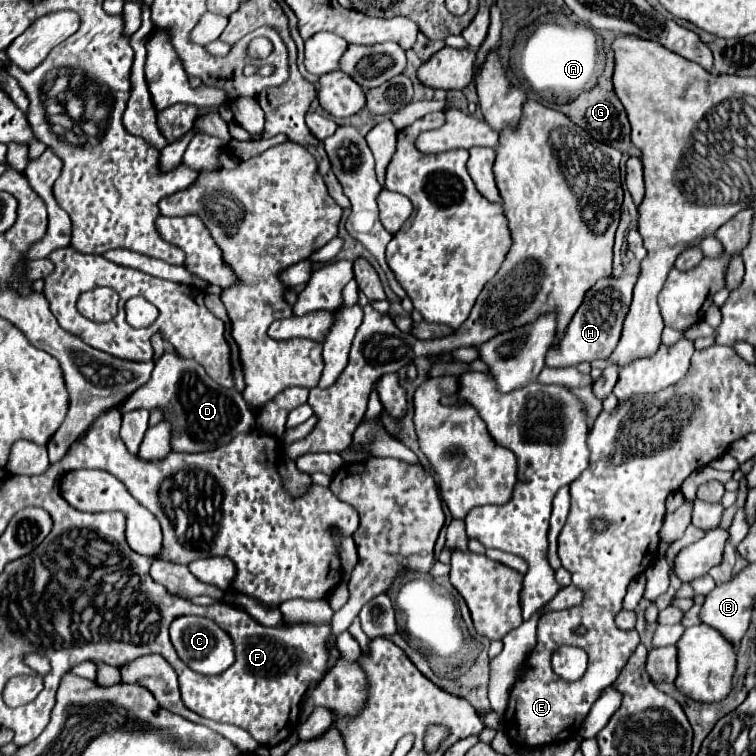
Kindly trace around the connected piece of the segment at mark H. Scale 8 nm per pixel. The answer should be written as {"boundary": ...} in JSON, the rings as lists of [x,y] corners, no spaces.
{"boundary":[[[623,273],[619,277],[607,275],[601,281],[597,281],[585,295],[579,311],[571,319],[565,337],[559,343],[557,351],[547,353],[547,365],[551,367],[569,367],[577,365],[583,361],[595,361],[595,359],[609,359],[613,349],[619,343],[621,337],[621,325],[627,317],[631,297],[633,297],[633,287],[639,279],[639,273]]]}

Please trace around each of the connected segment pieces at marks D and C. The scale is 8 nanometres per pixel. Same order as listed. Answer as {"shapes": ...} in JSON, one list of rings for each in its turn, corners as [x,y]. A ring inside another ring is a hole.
{"shapes":[[[[165,351],[155,363],[151,379],[119,407],[122,414],[137,409],[161,409],[163,419],[171,423],[171,449],[181,453],[213,451],[233,441],[237,433],[249,433],[255,425],[255,413],[237,389],[217,385],[197,361],[183,359],[173,351]]],[[[179,617],[171,623],[171,643],[179,659],[199,675],[219,675],[233,663],[233,645],[225,631],[203,617]]]]}

